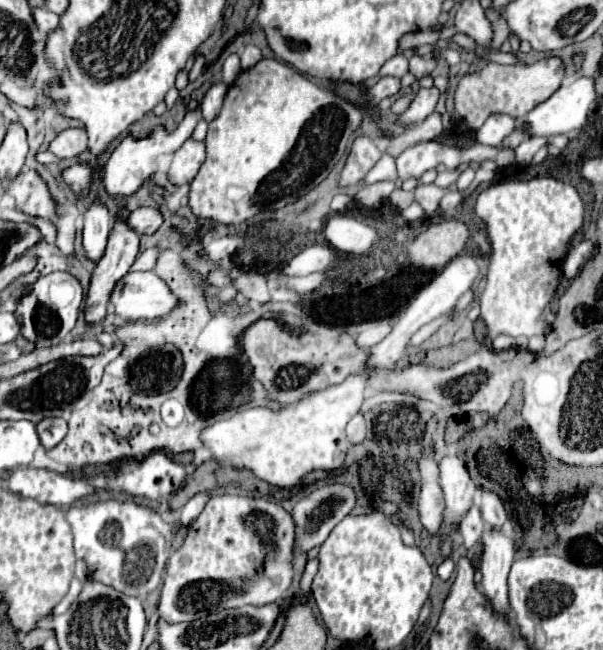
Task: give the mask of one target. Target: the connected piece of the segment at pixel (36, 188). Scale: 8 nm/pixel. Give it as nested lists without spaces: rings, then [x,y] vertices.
[[[23,169],[17,177],[9,181],[9,191],[11,191],[11,197],[15,199],[17,209],[33,217],[51,219],[53,199],[47,191],[47,185],[37,175],[37,171]]]

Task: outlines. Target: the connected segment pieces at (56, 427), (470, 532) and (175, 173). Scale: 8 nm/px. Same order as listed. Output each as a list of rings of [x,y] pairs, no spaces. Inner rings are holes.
[[[47,417],[37,423],[37,433],[45,449],[55,447],[67,435],[67,423],[61,417]]]
[[[477,507],[469,509],[469,513],[465,515],[465,519],[459,525],[459,533],[461,533],[465,549],[471,551],[483,535],[483,519],[481,519],[481,513]]]
[[[187,139],[173,157],[173,163],[167,175],[169,183],[175,187],[183,187],[191,183],[203,163],[205,163],[205,143]]]

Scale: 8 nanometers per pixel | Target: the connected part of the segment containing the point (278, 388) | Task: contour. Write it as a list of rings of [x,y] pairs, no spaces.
[[[259,319],[243,331],[239,343],[253,367],[253,377],[263,383],[267,397],[279,405],[291,405],[311,393],[317,393],[331,385],[339,385],[347,375],[363,371],[363,363],[367,359],[367,355],[355,347],[355,341],[349,335],[339,337],[337,329],[331,329],[325,325],[313,325],[309,333],[295,335],[295,333],[285,331],[275,319]]]

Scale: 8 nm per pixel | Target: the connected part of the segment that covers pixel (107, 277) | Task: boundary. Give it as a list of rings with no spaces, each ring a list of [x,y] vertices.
[[[119,217],[115,219],[113,223],[113,229],[111,229],[111,235],[109,235],[109,243],[107,243],[107,251],[103,255],[103,259],[95,265],[95,271],[93,271],[93,279],[91,279],[91,287],[89,287],[89,293],[87,293],[87,305],[85,305],[85,319],[89,323],[99,323],[103,321],[103,317],[107,315],[107,303],[109,303],[109,295],[117,283],[117,279],[121,279],[129,267],[133,265],[135,257],[137,257],[137,251],[139,251],[139,235],[129,231],[129,227],[125,225],[125,219]]]

